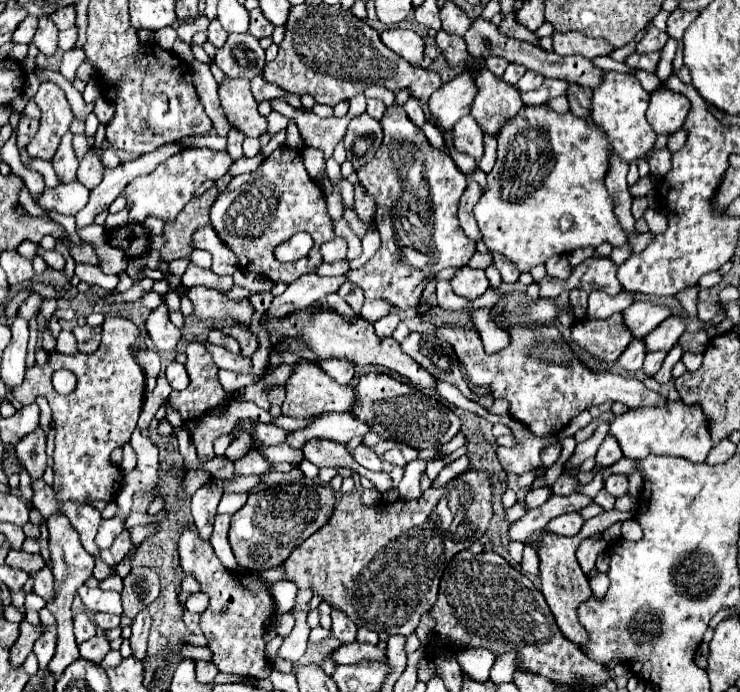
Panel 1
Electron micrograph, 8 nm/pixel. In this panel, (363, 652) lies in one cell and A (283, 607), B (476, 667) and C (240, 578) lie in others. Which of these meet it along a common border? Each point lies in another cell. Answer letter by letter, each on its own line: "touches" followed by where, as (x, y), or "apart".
A: apart
B: apart
C: apart

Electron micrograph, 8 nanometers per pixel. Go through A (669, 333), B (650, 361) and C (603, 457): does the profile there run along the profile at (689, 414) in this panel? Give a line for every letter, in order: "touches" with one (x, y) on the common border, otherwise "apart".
A: apart
B: apart
C: touches (617, 443)

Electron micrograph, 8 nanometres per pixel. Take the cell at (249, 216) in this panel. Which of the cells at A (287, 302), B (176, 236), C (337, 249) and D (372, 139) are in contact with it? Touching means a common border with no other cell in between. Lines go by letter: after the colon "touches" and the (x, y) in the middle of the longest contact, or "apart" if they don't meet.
A: touches (302, 275)
B: touches (211, 208)
C: touches (322, 245)
D: apart

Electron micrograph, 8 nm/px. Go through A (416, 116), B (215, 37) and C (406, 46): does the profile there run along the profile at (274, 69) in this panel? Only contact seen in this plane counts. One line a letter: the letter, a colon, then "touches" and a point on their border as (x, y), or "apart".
A: touches (421, 107)
B: apart
C: touches (395, 52)

